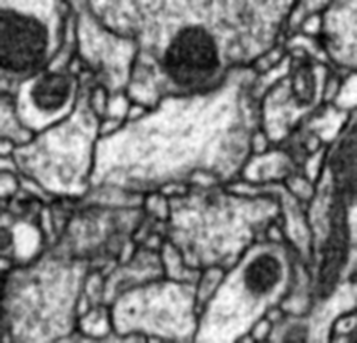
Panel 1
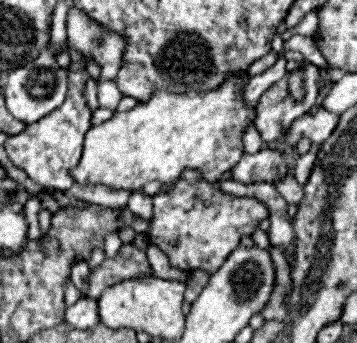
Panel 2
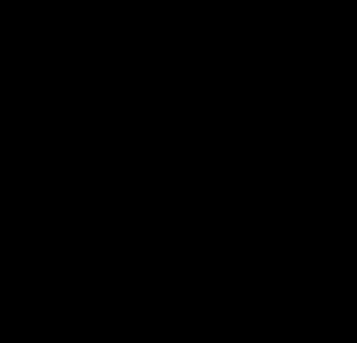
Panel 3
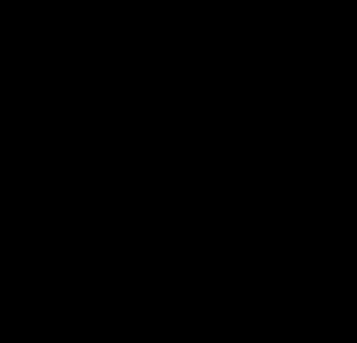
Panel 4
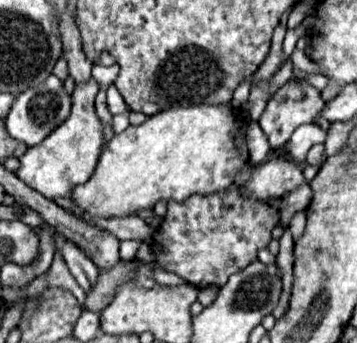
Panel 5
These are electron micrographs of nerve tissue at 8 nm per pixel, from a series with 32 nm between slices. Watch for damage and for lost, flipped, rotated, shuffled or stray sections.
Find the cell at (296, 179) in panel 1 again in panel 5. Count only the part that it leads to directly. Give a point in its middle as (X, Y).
(301, 200)

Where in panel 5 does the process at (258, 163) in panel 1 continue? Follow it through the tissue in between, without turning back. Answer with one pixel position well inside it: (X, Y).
(274, 180)

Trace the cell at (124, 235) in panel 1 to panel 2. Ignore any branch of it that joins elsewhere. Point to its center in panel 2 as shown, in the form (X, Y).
(26, 291)

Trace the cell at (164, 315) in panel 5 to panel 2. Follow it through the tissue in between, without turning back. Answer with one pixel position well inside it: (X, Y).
(153, 306)

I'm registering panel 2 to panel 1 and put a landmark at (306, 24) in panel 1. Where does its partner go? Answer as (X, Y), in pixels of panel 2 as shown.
(302, 25)

